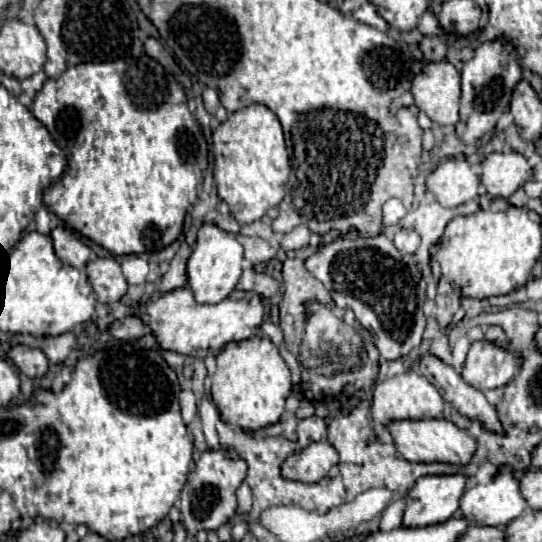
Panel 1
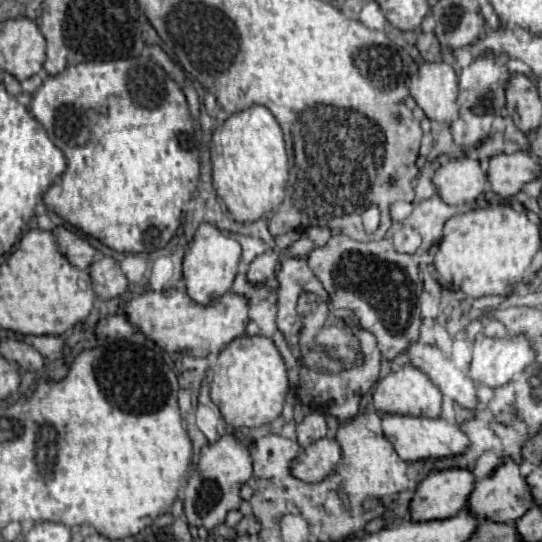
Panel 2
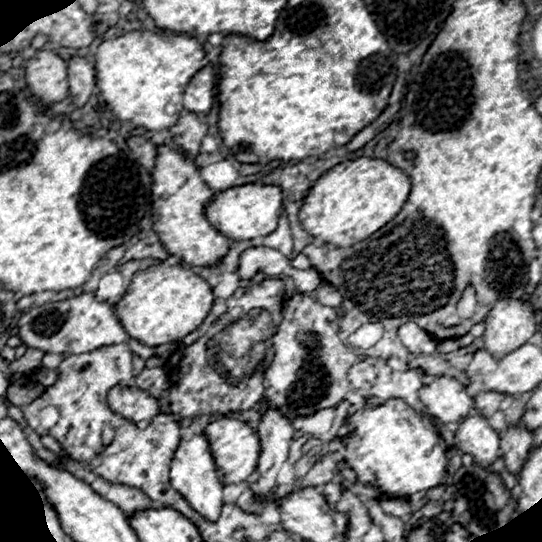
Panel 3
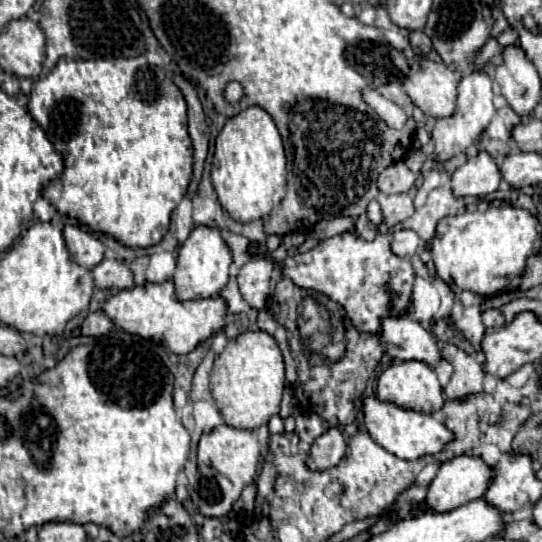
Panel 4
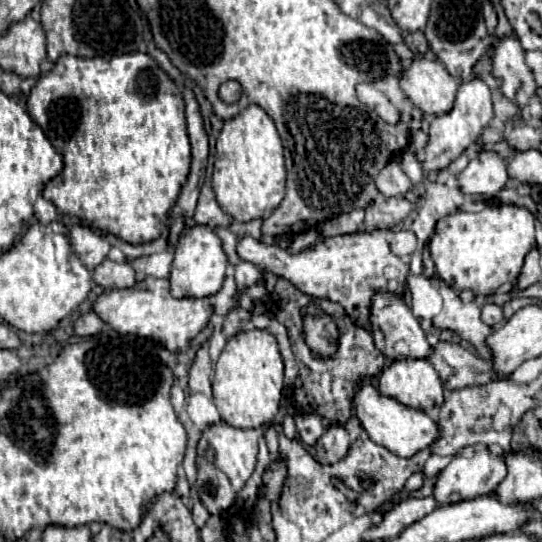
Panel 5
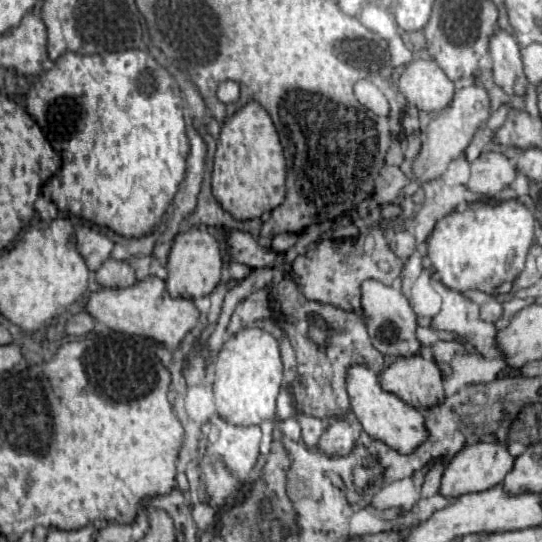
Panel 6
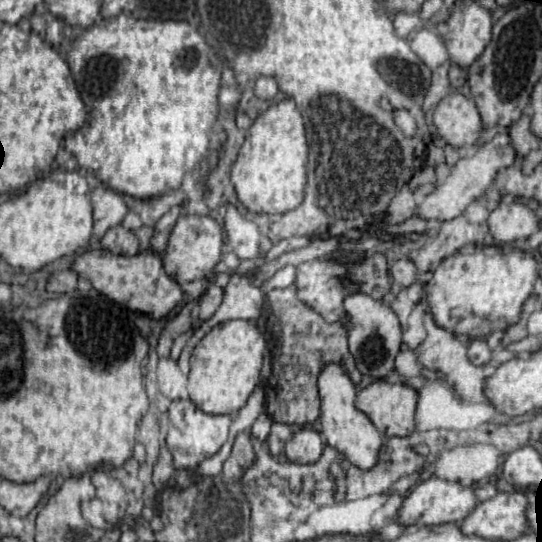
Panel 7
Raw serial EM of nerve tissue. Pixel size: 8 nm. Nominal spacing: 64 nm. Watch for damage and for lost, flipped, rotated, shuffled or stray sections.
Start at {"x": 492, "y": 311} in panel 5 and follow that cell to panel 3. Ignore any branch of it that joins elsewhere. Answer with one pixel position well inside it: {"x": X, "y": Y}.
{"x": 332, "y": 492}

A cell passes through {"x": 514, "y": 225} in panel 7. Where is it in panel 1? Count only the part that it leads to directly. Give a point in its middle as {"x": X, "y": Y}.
{"x": 454, "y": 183}

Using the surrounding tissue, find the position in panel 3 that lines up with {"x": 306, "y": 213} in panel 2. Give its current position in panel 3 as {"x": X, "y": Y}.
{"x": 339, "y": 274}

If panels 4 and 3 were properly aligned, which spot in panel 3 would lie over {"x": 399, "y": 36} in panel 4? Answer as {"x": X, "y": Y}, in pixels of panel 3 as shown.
{"x": 539, "y": 270}

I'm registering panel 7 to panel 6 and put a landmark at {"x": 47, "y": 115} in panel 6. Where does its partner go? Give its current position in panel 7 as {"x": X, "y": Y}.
{"x": 85, "y": 71}

